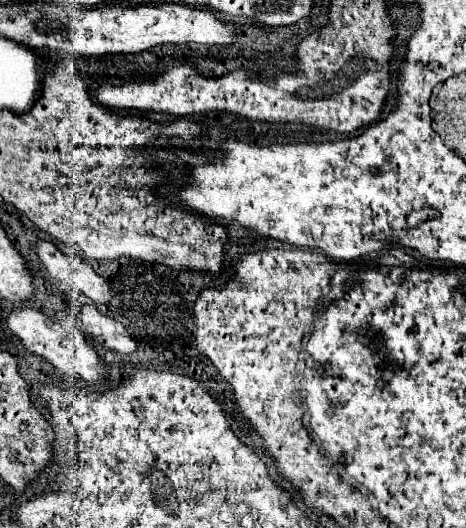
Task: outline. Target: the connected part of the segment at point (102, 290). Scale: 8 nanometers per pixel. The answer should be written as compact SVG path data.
M38 241L36 253L44 267L48 269L50 277L68 283L70 287L82 291L96 303L108 303L112 293L108 283L88 265L88 261L80 257L70 257L62 253L54 243Z

